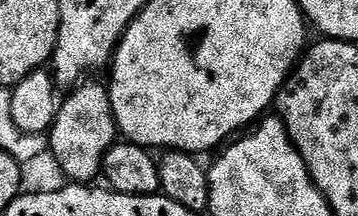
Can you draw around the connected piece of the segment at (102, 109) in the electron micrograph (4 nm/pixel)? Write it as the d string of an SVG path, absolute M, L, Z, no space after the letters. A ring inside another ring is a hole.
M83 80L74 86L61 98L58 106L58 113L55 115L54 125L48 132L49 153L54 156L56 163L64 171L67 182L70 183L90 183L94 176L102 173L102 164L107 153L119 140L118 124L114 118L114 112L110 106L110 90L105 84L98 81Z

